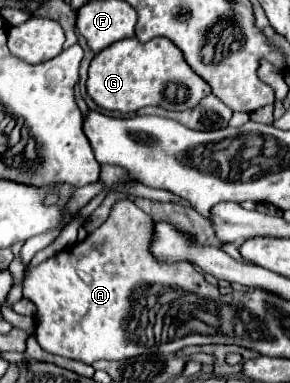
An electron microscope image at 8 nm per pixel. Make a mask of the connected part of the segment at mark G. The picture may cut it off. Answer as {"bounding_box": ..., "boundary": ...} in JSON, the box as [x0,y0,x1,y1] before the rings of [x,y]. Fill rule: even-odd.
{"bounding_box":[86,36,210,114],"boundary":[[[158,36],[146,44],[136,38],[124,38],[98,52],[90,62],[86,92],[104,110],[134,114],[144,106],[160,106],[166,110],[194,108],[210,94],[210,86],[190,70],[182,52],[168,38]]]}

